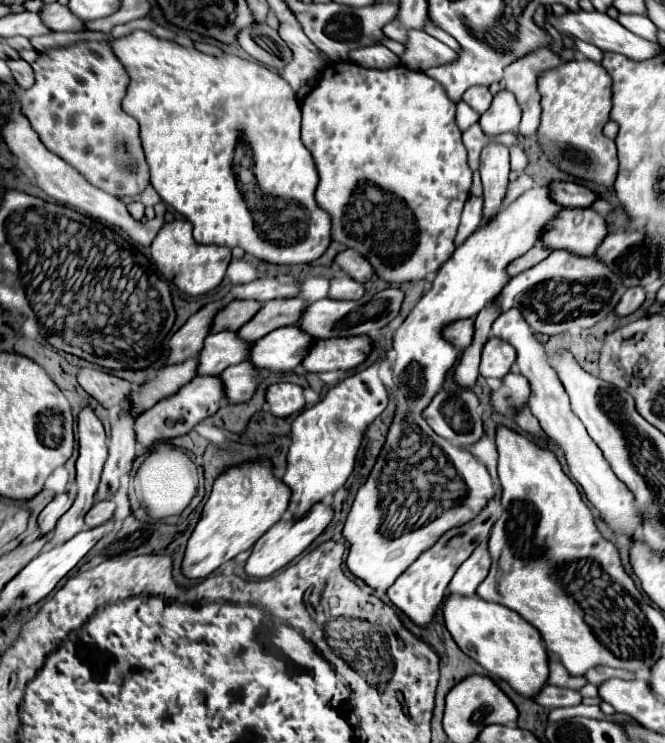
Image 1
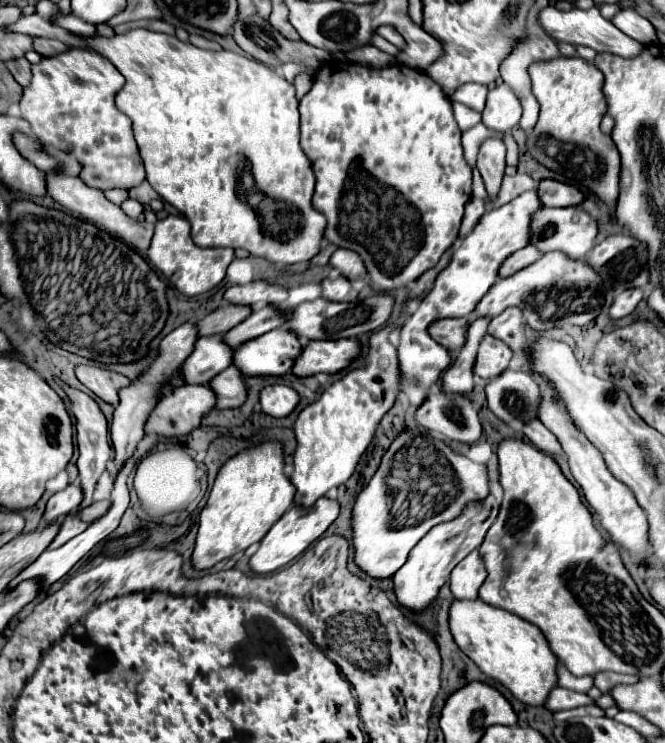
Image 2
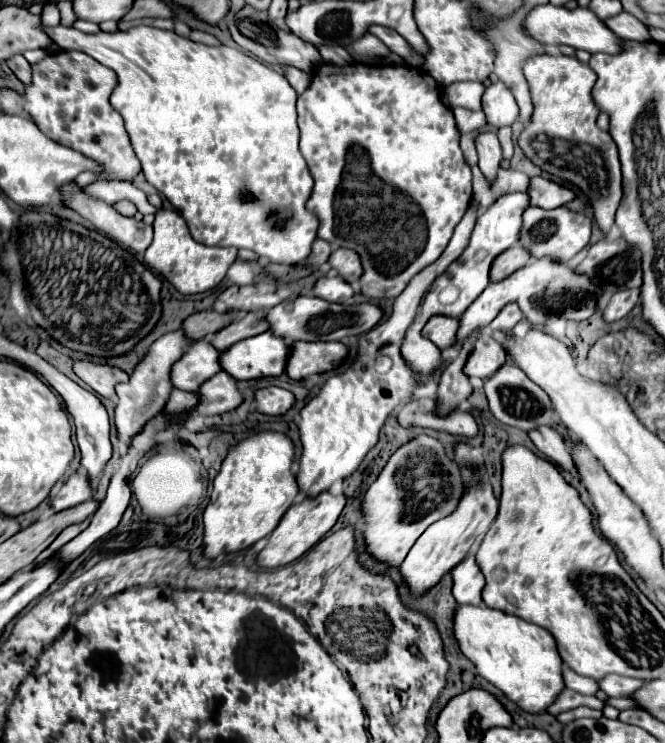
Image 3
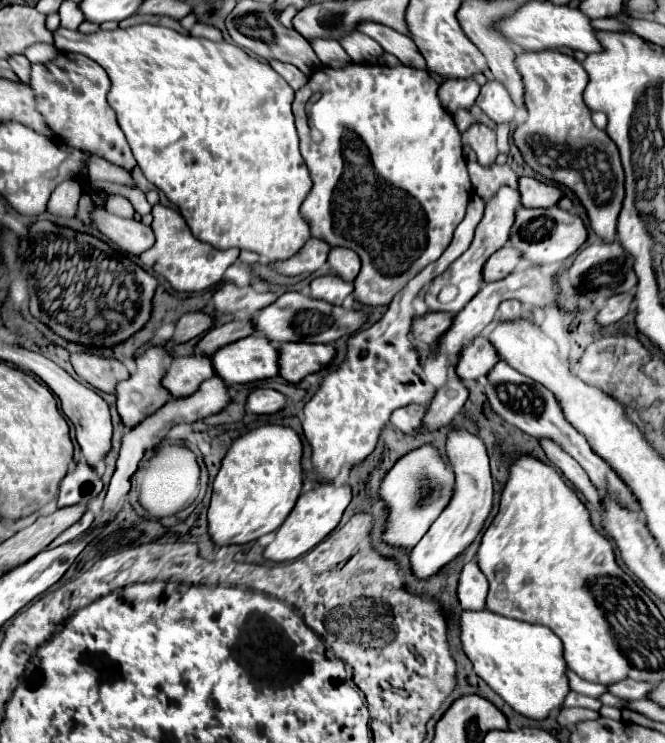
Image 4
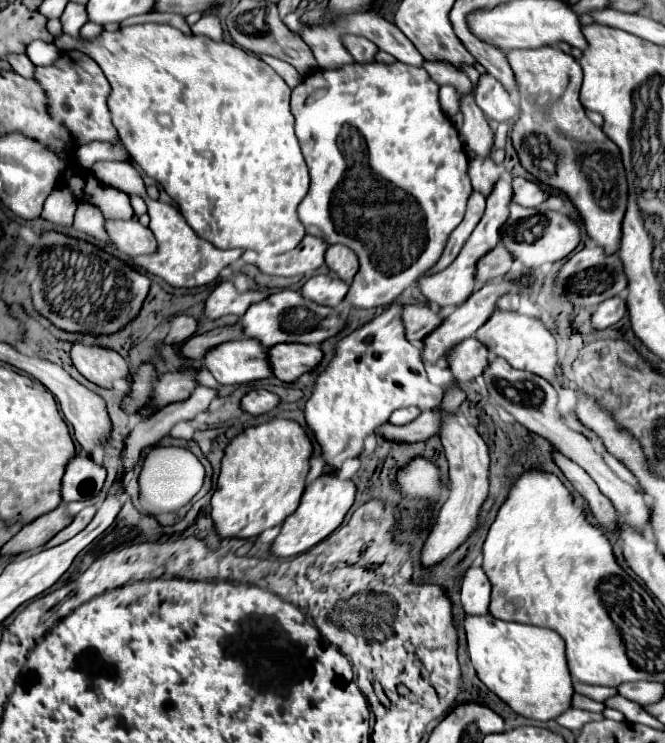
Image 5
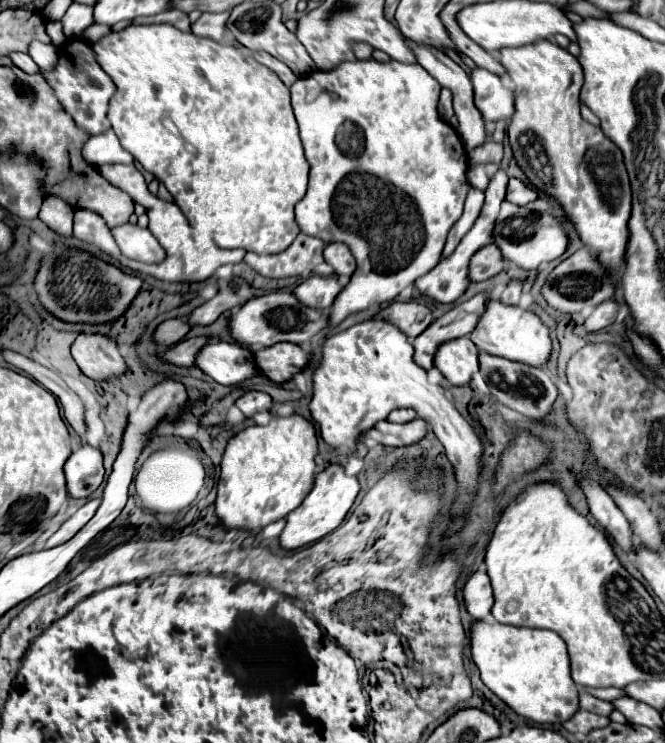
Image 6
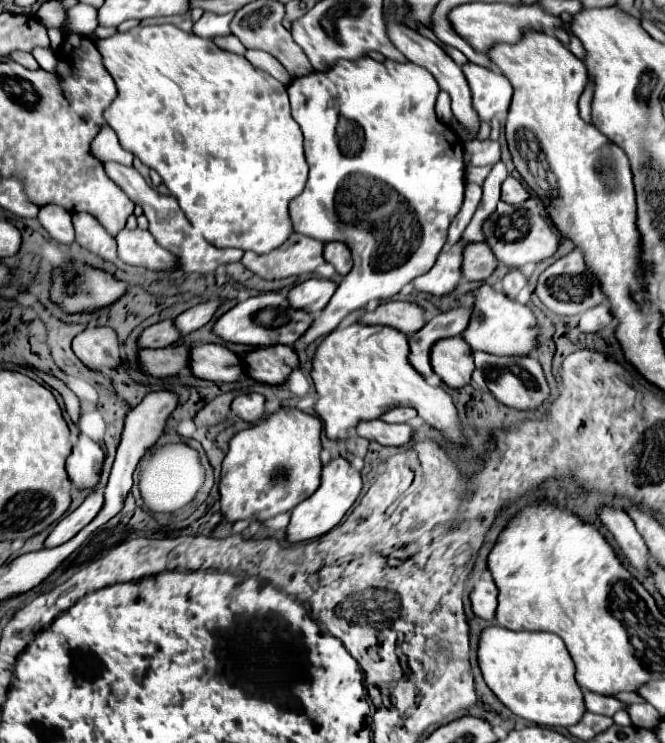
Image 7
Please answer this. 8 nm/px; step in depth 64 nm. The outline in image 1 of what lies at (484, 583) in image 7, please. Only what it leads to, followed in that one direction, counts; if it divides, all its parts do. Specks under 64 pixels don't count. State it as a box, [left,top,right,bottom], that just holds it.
[448,538,492,596]

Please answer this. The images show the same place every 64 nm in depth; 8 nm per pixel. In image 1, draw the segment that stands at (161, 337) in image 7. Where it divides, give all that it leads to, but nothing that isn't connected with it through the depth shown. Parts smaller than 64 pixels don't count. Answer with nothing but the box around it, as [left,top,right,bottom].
[212,300,262,332]

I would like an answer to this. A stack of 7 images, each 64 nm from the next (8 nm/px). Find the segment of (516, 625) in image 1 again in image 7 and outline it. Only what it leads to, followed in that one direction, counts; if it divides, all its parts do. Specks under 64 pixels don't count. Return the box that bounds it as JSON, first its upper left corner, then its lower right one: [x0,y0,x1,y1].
[478,624,586,726]

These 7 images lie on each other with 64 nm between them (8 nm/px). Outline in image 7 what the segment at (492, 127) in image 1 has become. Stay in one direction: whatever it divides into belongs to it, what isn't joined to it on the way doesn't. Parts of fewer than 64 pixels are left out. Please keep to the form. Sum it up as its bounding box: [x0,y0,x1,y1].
[462,62,512,122]

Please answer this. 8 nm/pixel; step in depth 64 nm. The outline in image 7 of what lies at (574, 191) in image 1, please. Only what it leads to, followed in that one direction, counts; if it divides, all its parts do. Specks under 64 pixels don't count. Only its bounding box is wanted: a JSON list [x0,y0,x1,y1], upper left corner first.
[502,176,530,204]

